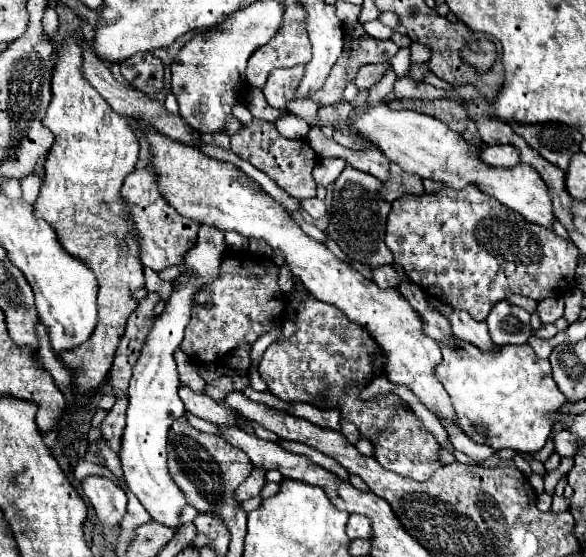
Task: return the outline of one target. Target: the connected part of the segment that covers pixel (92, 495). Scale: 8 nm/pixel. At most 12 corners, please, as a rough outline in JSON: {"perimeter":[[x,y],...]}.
{"perimeter":[[104,477],[82,489],[102,527],[114,531],[126,513],[126,493]]}

